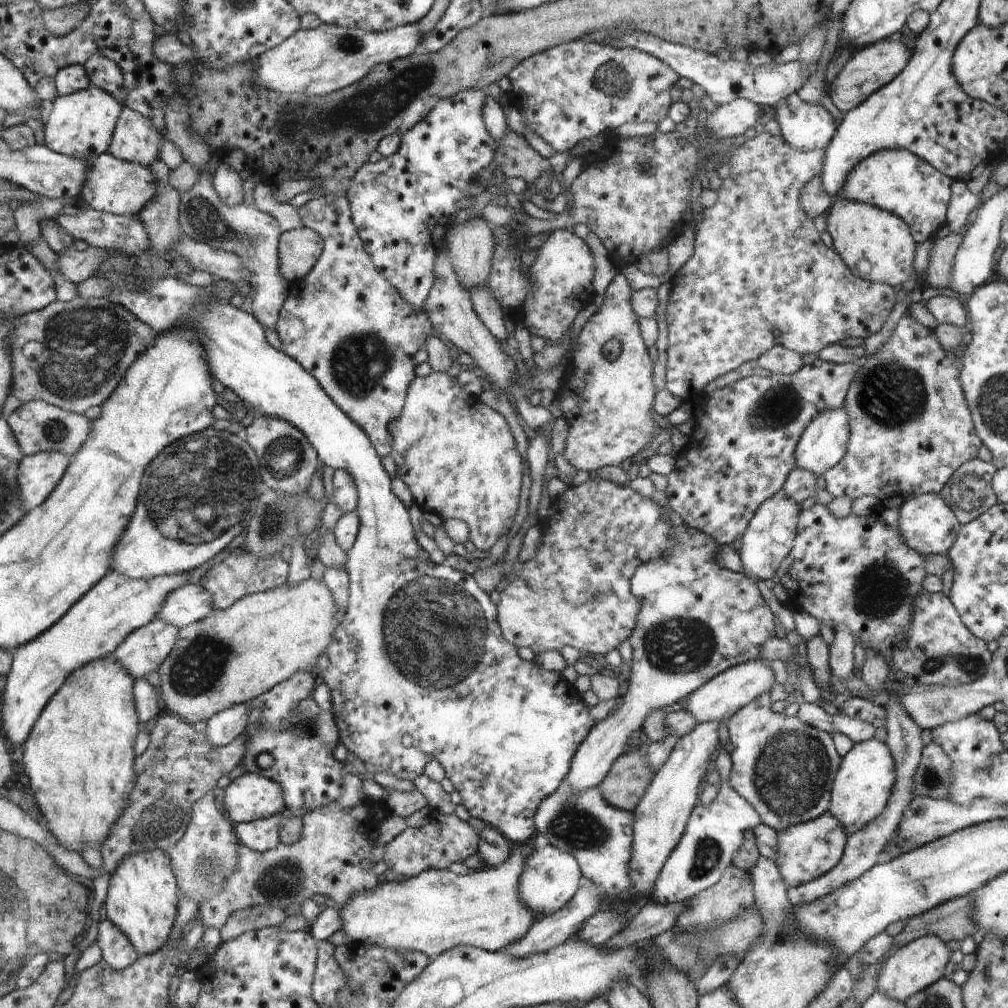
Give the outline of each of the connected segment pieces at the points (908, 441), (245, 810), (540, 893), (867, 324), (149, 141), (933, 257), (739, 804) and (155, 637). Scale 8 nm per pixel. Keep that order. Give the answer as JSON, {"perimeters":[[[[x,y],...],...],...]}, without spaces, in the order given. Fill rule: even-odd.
{"perimeters":[[[[908,312],[888,342],[867,357],[843,402],[851,414],[852,423],[847,454],[838,465],[823,474],[825,489],[833,498],[848,496],[857,499],[870,495],[883,502],[892,496],[907,499],[924,493],[938,494],[962,464],[976,458],[982,439],[976,436],[963,382],[958,380],[958,368],[954,366],[954,355],[940,343],[934,329],[919,323]]],[[[241,772],[233,775],[225,803],[236,823],[247,823],[283,813],[287,798],[279,782],[259,773]]],[[[550,843],[544,847],[535,848],[534,853],[527,858],[522,877],[520,878],[519,893],[526,906],[531,907],[536,918],[543,919],[558,913],[568,905],[584,881],[582,868],[573,854],[560,850]]],[[[757,133],[750,134],[750,139],[738,147],[738,150],[732,154],[732,158],[728,160],[730,166],[730,174],[722,179],[722,184],[718,188],[718,202],[714,206],[709,206],[700,214],[700,224],[696,230],[694,240],[694,252],[690,256],[687,263],[678,271],[670,280],[669,285],[665,288],[664,298],[667,299],[666,318],[664,323],[668,326],[668,348],[667,348],[667,364],[666,364],[666,389],[681,400],[688,400],[688,396],[684,396],[684,392],[692,392],[692,390],[702,390],[710,380],[722,376],[724,372],[730,372],[738,366],[742,366],[748,360],[756,360],[762,357],[768,350],[774,348],[775,345],[783,346],[788,350],[797,352],[799,355],[814,354],[826,349],[828,345],[838,343],[845,338],[864,338],[867,339],[872,334],[876,334],[887,324],[890,318],[892,308],[895,308],[896,294],[894,288],[888,283],[870,282],[868,279],[856,275],[843,261],[843,258],[836,256],[836,252],[828,250],[822,240],[820,234],[816,230],[815,222],[806,213],[802,207],[802,192],[806,188],[808,182],[814,177],[819,177],[823,172],[823,164],[826,155],[822,150],[803,151],[797,149],[787,142],[782,135],[774,136],[774,134]],[[773,330],[778,330],[778,336],[774,336]]],[[[126,106],[109,150],[114,156],[147,167],[160,161],[160,146],[166,140],[163,130],[148,116]]],[[[950,231],[944,238],[932,238],[932,252],[928,258],[926,282],[932,288],[946,288],[950,286],[950,276],[954,266],[955,254],[962,242],[964,234],[954,234]]],[[[721,750],[714,765],[720,775],[718,796],[708,806],[699,804],[692,813],[687,833],[679,842],[678,848],[671,853],[654,889],[649,893],[658,904],[688,901],[722,880],[723,874],[732,865],[734,854],[742,846],[744,831],[753,830],[762,822],[755,807],[735,787],[728,784],[732,768],[730,755]]],[[[156,619],[136,630],[113,654],[138,679],[150,676],[171,657],[176,650],[182,630],[172,622]]]]}

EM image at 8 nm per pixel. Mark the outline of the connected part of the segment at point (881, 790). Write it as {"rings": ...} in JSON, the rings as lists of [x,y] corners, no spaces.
{"rings":[[[876,739],[866,740],[853,744],[852,749],[844,755],[843,764],[840,765],[838,774],[835,774],[834,788],[831,790],[831,808],[827,811],[835,815],[847,829],[847,834],[851,835],[863,826],[870,825],[883,813],[887,802],[891,798],[892,789],[895,786],[895,759],[891,754],[891,749],[887,743],[880,742]]]}

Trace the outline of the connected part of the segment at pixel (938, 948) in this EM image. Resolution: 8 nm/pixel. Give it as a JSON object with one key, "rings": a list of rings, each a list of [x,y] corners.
{"rings":[[[934,935],[918,937],[904,946],[898,947],[882,962],[882,966],[878,970],[876,990],[887,994],[888,998],[896,1000],[896,1002],[905,1003],[910,996],[932,986],[944,976],[948,958],[950,958],[950,950],[944,944],[943,939]]]}

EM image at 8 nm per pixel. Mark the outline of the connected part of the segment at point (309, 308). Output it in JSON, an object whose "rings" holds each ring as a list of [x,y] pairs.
{"rings":[[[331,194],[328,196],[323,195],[306,202],[306,204],[297,206],[297,211],[303,226],[315,230],[323,237],[323,252],[315,268],[303,278],[304,284],[302,290],[300,290],[300,294],[296,294],[296,288],[292,288],[292,294],[288,295],[288,298],[286,298],[280,308],[278,320],[276,320],[276,326],[274,326],[281,343],[280,351],[295,359],[297,363],[300,363],[300,366],[311,371],[319,381],[320,386],[341,407],[344,414],[349,415],[368,434],[379,454],[388,456],[392,450],[392,434],[388,432],[388,424],[394,422],[402,414],[406,393],[412,381],[414,381],[414,360],[412,358],[422,348],[422,344],[426,342],[426,338],[431,336],[432,328],[434,327],[433,323],[428,312],[424,310],[424,306],[420,310],[416,310],[416,306],[412,306],[410,302],[407,302],[400,292],[384,278],[384,275],[376,270],[376,266],[372,264],[370,254],[366,254],[366,250],[364,250],[364,242],[360,240],[354,222],[352,222],[351,202],[345,194],[336,196],[332,196]]]}

